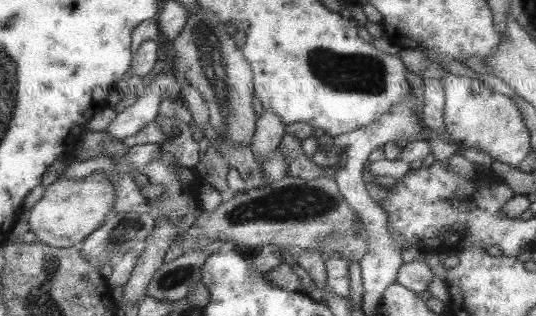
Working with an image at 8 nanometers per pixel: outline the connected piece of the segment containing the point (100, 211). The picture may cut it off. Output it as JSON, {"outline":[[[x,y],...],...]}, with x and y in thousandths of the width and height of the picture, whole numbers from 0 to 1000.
{"outline":[[[175,544],[153,566],[112,563],[84,595],[82,617],[60,655],[52,677],[56,734],[63,734],[76,769],[104,785],[131,785],[153,772],[155,759],[175,734],[198,696],[216,633],[216,598],[198,547]]]}

